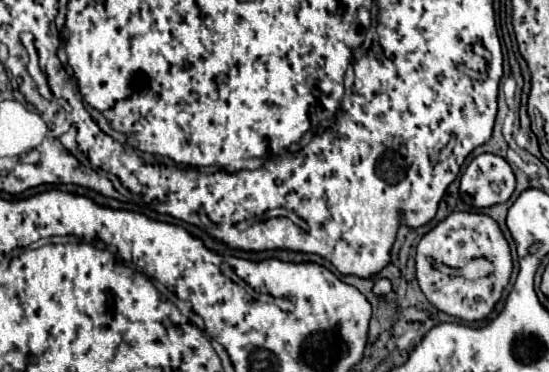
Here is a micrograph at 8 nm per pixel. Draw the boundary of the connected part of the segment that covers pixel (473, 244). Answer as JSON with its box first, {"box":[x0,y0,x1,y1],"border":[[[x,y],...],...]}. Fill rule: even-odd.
{"box":[415,211,513,321],"border":[[[455,211],[443,221],[439,221],[417,245],[415,253],[417,261],[417,281],[425,297],[443,313],[451,317],[459,317],[463,321],[479,321],[485,319],[495,303],[501,299],[503,287],[509,283],[509,275],[513,269],[511,251],[507,239],[503,237],[499,223],[483,213],[469,213],[469,211]],[[473,257],[487,257],[493,263],[493,273],[483,279],[469,281],[453,269],[467,265]]]}

